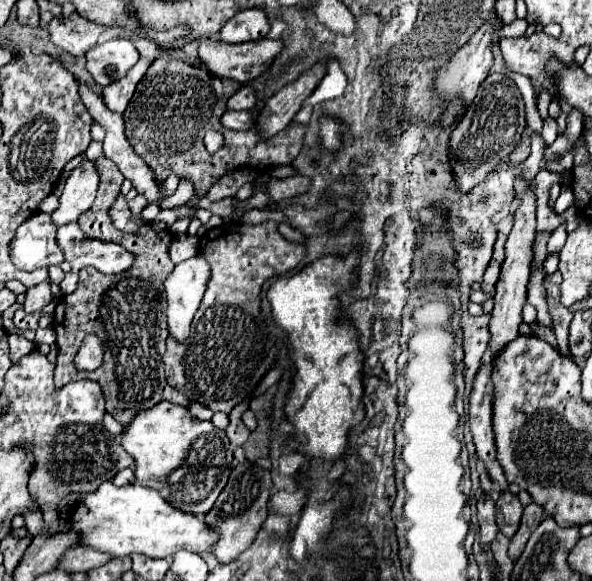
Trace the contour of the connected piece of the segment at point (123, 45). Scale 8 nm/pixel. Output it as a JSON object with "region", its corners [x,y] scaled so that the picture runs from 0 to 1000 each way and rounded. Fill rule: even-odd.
{"region":[[[204,65],[154,83],[144,100],[157,138],[171,148],[184,148],[188,141],[208,134],[231,110],[235,90],[221,69]]]}

